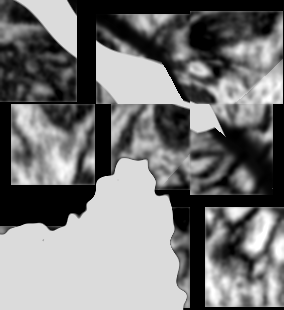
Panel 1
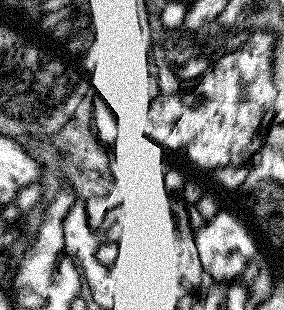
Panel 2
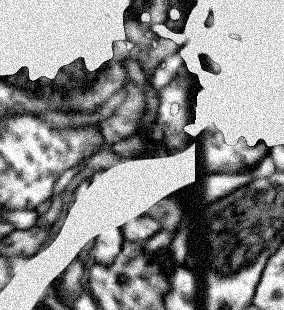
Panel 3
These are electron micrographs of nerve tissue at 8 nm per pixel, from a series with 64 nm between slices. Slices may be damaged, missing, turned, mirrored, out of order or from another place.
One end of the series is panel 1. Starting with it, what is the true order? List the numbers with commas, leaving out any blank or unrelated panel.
1, 2, 3

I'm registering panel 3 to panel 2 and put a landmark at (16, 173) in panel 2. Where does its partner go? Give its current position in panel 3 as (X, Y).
(45, 171)

